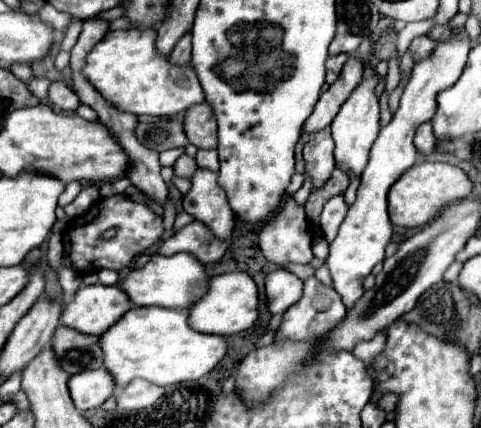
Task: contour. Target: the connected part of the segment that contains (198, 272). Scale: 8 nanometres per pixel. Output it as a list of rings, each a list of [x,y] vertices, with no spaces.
[[[177,253],[171,257],[153,255],[149,263],[141,269],[131,269],[121,281],[121,289],[127,293],[135,307],[165,307],[165,309],[185,309],[205,291],[205,267],[189,257],[189,253]]]

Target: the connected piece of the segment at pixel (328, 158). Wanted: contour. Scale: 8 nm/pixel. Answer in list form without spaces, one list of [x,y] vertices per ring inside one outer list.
[[[329,127],[309,137],[309,141],[303,147],[303,159],[305,159],[305,171],[313,183],[313,191],[321,189],[335,169],[333,139]]]

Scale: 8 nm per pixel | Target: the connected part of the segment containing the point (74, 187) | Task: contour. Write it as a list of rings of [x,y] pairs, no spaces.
[[[71,181],[71,183],[67,183],[65,191],[63,191],[61,197],[59,197],[59,207],[67,207],[67,205],[79,195],[79,191],[81,191],[81,183],[79,183],[79,181]]]

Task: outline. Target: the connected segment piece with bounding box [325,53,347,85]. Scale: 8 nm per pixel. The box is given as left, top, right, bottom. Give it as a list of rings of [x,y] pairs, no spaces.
[[[341,53],[341,55],[331,55],[331,57],[327,59],[327,77],[325,77],[325,81],[327,81],[329,85],[337,79],[337,75],[341,73],[341,67],[343,67],[345,61],[347,61],[347,55],[345,55],[345,53]]]

